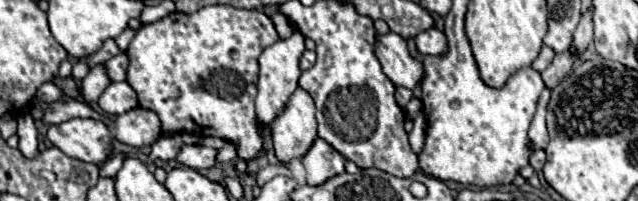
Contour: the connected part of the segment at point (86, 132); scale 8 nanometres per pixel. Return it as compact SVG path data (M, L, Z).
M73 118L69 122L55 124L49 128L47 136L67 156L93 162L97 166L113 152L111 132L103 122L91 118Z

